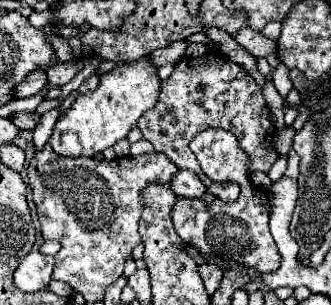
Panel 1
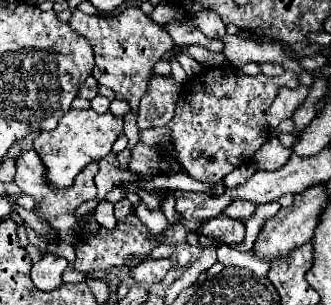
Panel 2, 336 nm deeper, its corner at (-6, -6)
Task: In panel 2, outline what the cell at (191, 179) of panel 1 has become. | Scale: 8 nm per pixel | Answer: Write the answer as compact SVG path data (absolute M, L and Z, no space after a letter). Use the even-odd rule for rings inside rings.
M243 201L243 203L231 203L231 207L227 207L225 215L231 215L231 217L237 217L237 219L243 219L247 221L253 213L255 213L257 205L255 203L249 203L249 201Z

